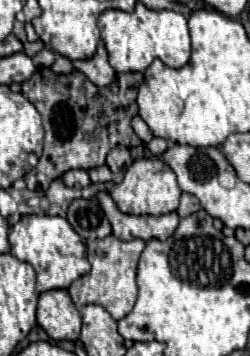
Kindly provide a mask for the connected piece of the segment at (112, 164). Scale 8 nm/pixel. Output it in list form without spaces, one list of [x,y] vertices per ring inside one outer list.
[[[114,145],[106,158],[106,165],[113,173],[119,173],[124,168],[124,163],[130,159],[130,151],[124,145]]]

